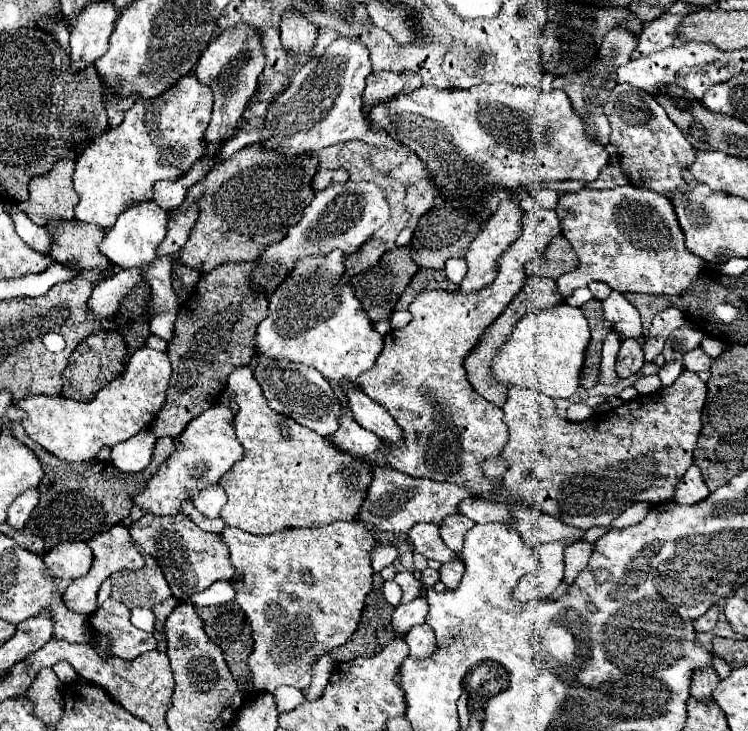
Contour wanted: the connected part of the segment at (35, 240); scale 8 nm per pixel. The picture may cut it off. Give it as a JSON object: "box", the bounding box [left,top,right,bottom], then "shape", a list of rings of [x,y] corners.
{"box":[4,204,50,254],"shape":[[[4,204],[4,212],[10,214],[10,218],[14,220],[14,226],[16,226],[16,232],[18,236],[34,250],[38,250],[40,254],[48,254],[50,250],[50,234],[46,232],[46,228],[40,228],[36,224],[32,224],[32,220],[16,206],[10,206],[10,204]]]}

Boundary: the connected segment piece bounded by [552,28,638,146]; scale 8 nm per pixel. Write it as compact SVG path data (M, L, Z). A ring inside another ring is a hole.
M612 28L610 34L604 34L596 62L592 62L592 66L588 66L588 70L582 70L580 74L570 74L570 76L564 76L564 78L554 78L554 82L552 82L554 88L560 88L568 94L576 114L588 126L588 130L586 130L588 136L596 136L596 140L600 140L602 146L606 146L610 142L608 140L610 138L610 124L608 124L608 118L604 114L604 100L608 98L610 90L616 86L618 66L630 60L630 54L636 48L636 44L638 44L638 36L634 36L632 32L628 32L624 28Z

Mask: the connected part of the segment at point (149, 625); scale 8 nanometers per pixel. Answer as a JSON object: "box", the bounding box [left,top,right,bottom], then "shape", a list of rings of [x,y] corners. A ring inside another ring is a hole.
{"box":[132,608,154,632],"shape":[[[134,608],[132,610],[132,624],[146,632],[154,632],[154,614],[148,608]]]}

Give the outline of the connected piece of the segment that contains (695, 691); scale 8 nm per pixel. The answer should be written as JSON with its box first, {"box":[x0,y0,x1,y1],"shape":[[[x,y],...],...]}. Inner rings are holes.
{"box":[690,666,720,700],"shape":[[[706,666],[706,668],[698,668],[692,670],[692,686],[690,686],[690,696],[694,696],[696,700],[712,700],[712,690],[716,688],[716,684],[720,682],[718,674],[714,668]]]}

